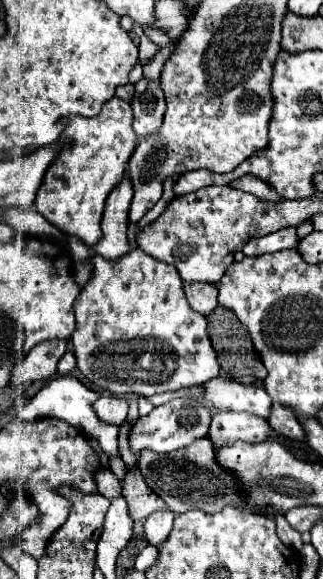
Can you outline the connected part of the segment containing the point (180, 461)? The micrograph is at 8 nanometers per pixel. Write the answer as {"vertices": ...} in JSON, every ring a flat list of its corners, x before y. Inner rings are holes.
{"vertices":[[201,438,195,444,189,444,187,448,181,448,171,454,155,454,151,450,141,452,137,466,143,472,147,486,157,496,161,496,167,508,173,510,175,514,181,514,193,508,203,512,217,512,227,504,241,506,239,482,221,466,217,466,215,448,211,446,209,438]]}

